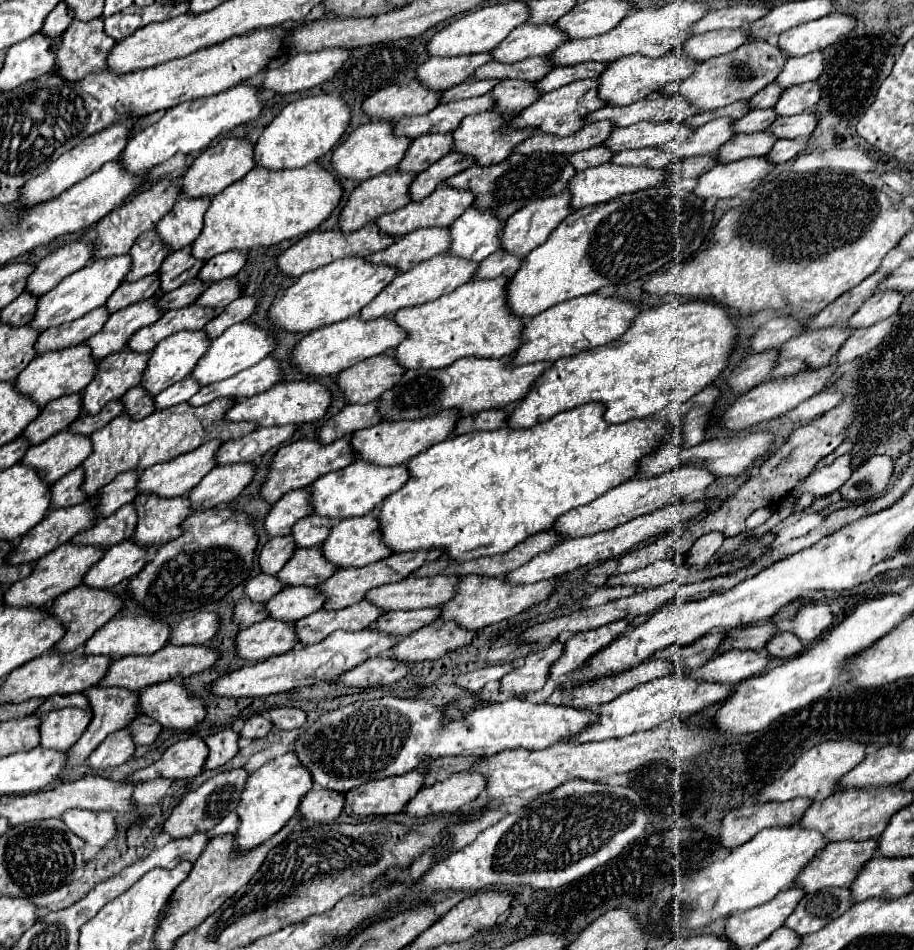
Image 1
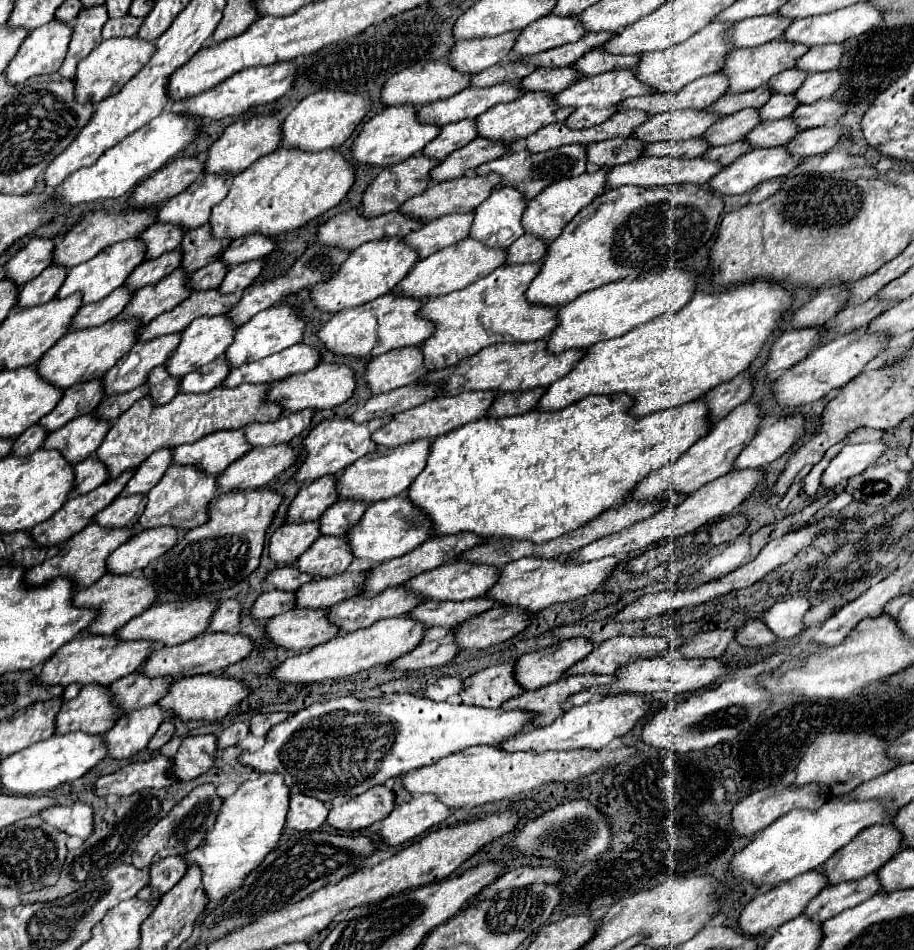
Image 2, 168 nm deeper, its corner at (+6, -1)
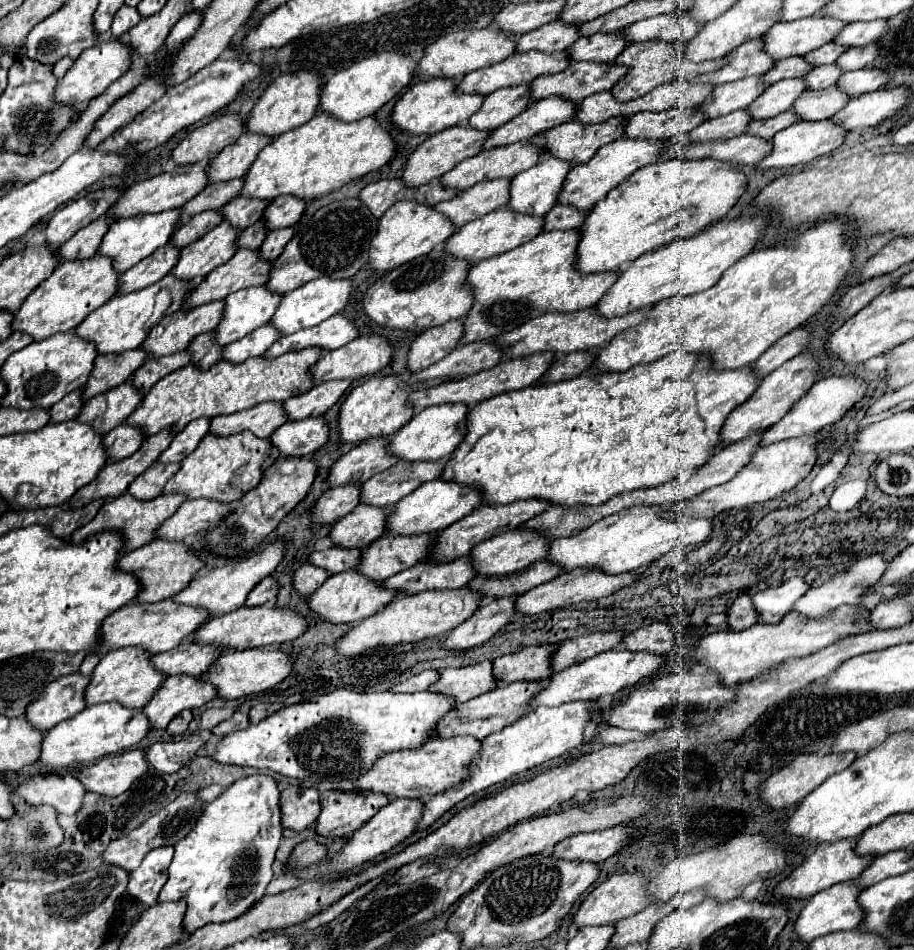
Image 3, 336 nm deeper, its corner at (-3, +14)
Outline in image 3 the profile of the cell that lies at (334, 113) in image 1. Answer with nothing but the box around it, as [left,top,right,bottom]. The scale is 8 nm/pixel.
[320,51,418,121]

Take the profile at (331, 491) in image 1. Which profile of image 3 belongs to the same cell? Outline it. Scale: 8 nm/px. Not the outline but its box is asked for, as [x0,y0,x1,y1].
[390,403,470,461]

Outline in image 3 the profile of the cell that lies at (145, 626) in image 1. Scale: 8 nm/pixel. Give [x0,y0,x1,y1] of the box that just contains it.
[172,537,288,617]

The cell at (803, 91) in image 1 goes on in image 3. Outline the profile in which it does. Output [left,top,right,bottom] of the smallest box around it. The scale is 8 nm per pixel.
[838,43,880,71]

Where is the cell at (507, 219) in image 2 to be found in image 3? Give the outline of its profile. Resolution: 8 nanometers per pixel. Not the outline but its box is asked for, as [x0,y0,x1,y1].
[508,155,574,215]

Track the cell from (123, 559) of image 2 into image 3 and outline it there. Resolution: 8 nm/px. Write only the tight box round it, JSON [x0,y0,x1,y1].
[156,499,234,541]

